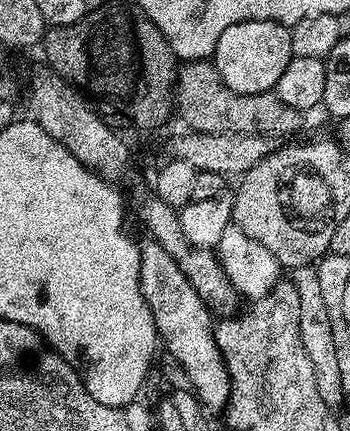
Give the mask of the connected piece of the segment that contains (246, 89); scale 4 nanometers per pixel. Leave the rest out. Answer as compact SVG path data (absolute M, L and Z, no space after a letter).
M251 19L230 25L218 37L214 62L222 81L238 93L262 93L275 88L278 77L292 60L292 33L282 23Z

